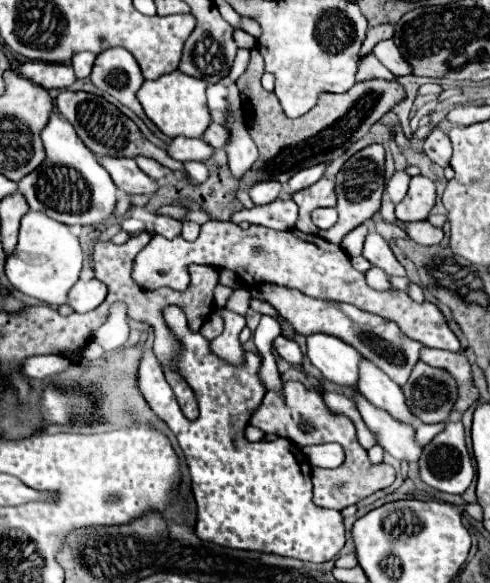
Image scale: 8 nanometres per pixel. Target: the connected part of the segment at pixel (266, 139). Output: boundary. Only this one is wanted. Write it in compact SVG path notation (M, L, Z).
M253 48L249 66L237 80L237 86L241 90L243 116L249 134L259 148L259 158L253 164L253 168L245 172L245 178L239 180L241 188L249 188L251 184L265 180L277 180L285 184L295 172L303 168L337 160L353 142L363 138L377 120L381 120L397 102L405 98L401 96L401 86L397 82L367 80L357 82L345 94L321 94L319 104L313 110L309 110L301 118L291 120L285 116L277 96L273 92L263 90L261 74L263 74L263 58L257 52L257 48Z

